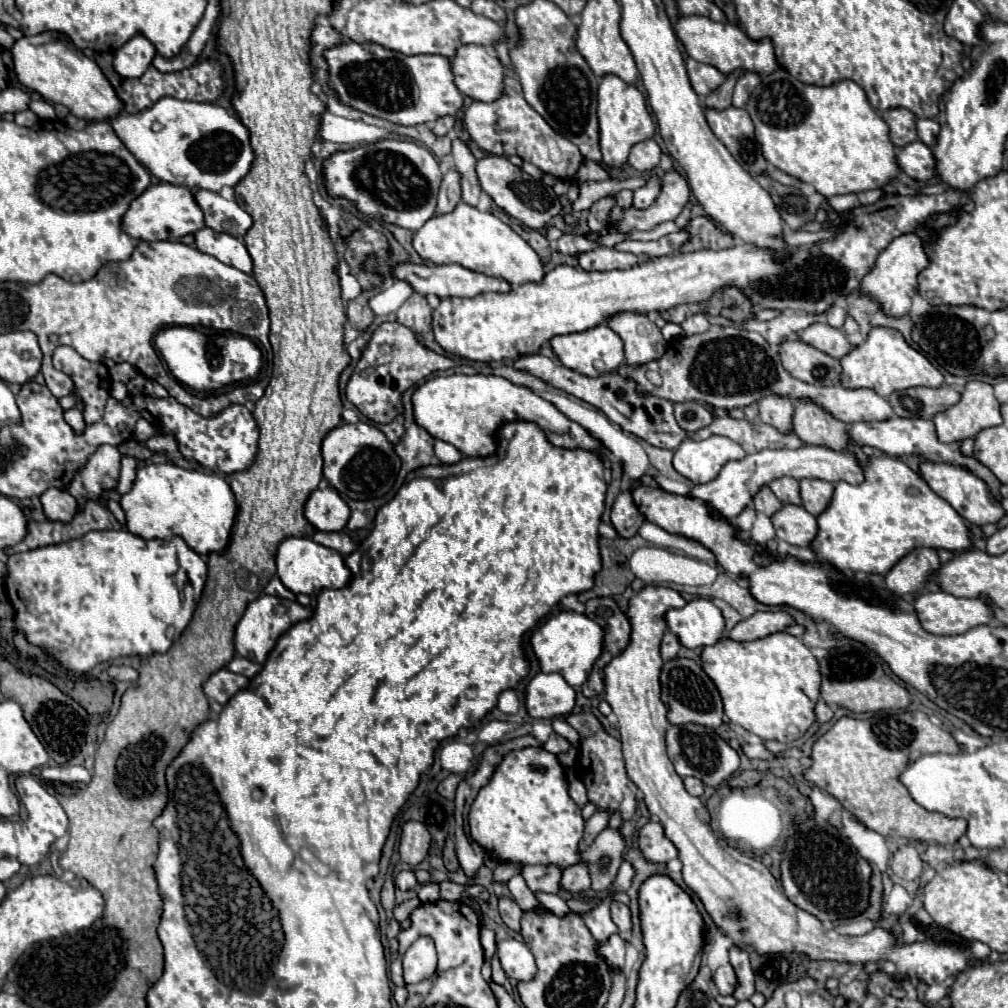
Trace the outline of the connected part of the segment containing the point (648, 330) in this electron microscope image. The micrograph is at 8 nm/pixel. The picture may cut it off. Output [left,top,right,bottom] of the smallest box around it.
[606,312,666,364]

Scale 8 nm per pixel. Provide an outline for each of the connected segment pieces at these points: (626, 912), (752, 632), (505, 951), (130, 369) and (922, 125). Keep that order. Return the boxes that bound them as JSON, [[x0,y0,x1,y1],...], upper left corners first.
[[610,902,632,934],[728,610,794,642],[496,938,538,982],[108,362,138,382],[916,120,938,146]]

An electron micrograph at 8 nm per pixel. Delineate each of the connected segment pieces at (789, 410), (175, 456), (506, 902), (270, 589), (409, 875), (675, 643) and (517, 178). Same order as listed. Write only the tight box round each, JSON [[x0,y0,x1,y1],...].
[[758,396,794,434],[146,432,202,470],[498,898,522,932],[264,576,296,600],[394,870,416,890],[660,632,680,660],[476,154,562,230]]

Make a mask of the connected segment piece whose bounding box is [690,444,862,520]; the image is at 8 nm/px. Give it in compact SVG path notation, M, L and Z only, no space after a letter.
M806 444L806 446L796 448L796 450L786 450L786 448L768 450L766 448L766 450L748 454L742 460L728 462L712 482L694 486L690 496L706 500L712 510L722 512L722 516L732 520L752 502L752 498L756 496L756 492L762 486L766 486L772 480L782 478L782 476L790 476L790 478L796 478L796 480L820 478L820 480L826 480L826 482L832 482L832 484L836 484L840 480L846 480L850 484L858 484L858 482L862 482L862 466L858 464L858 460L852 454L836 452L836 450L830 450L830 448L824 448L824 446L808 446Z

